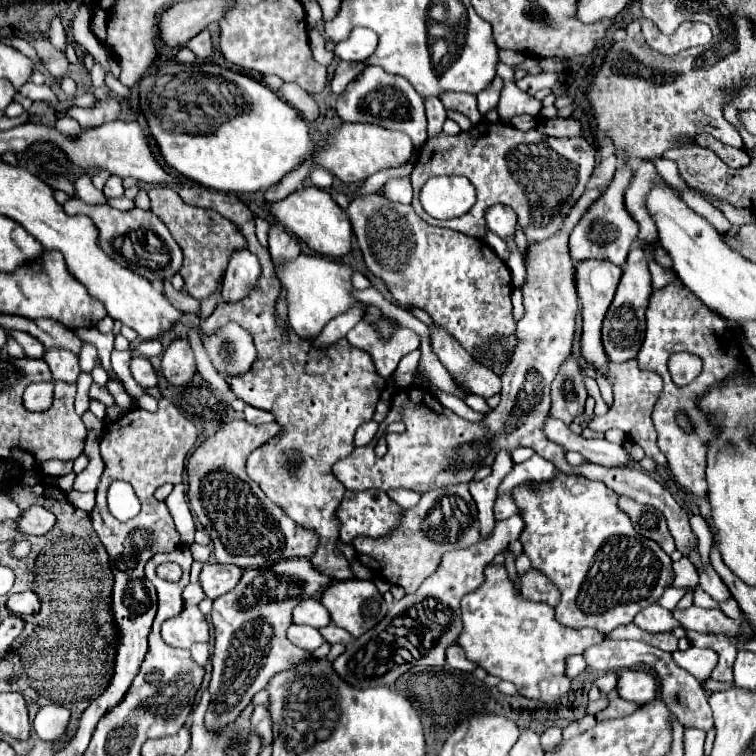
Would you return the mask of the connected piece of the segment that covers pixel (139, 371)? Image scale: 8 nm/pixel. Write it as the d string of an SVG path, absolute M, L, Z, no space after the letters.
M135 356L131 360L131 374L141 386L147 386L147 388L157 386L157 374L145 356Z

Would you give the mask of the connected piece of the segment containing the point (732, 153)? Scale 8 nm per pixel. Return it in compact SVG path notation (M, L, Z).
M699 134L699 138L695 138L695 142L703 148L711 148L725 164L729 164L731 168L739 168L739 166L747 166L751 160L743 149L734 148L719 142L717 138L711 138L711 134Z

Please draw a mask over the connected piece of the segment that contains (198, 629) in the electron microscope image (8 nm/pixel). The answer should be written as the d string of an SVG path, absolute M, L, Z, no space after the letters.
M185 606L183 612L161 626L163 640L177 648L191 648L193 642L209 640L209 624L197 606Z

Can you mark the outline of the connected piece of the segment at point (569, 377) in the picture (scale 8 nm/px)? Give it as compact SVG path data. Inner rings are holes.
M571 354L559 368L553 386L551 386L551 416L563 420L565 424L571 424L575 416L583 414L587 398L587 388L583 382L583 374L579 370L579 364L575 356Z

